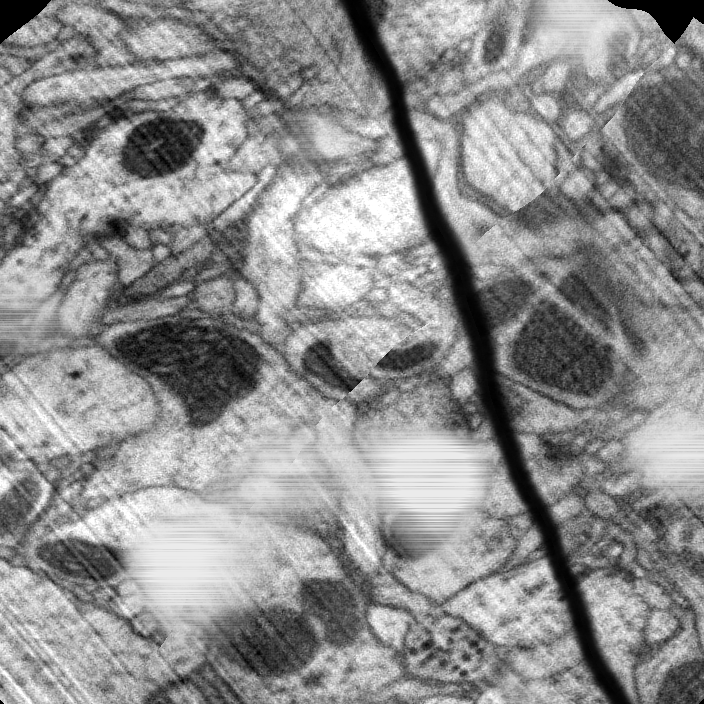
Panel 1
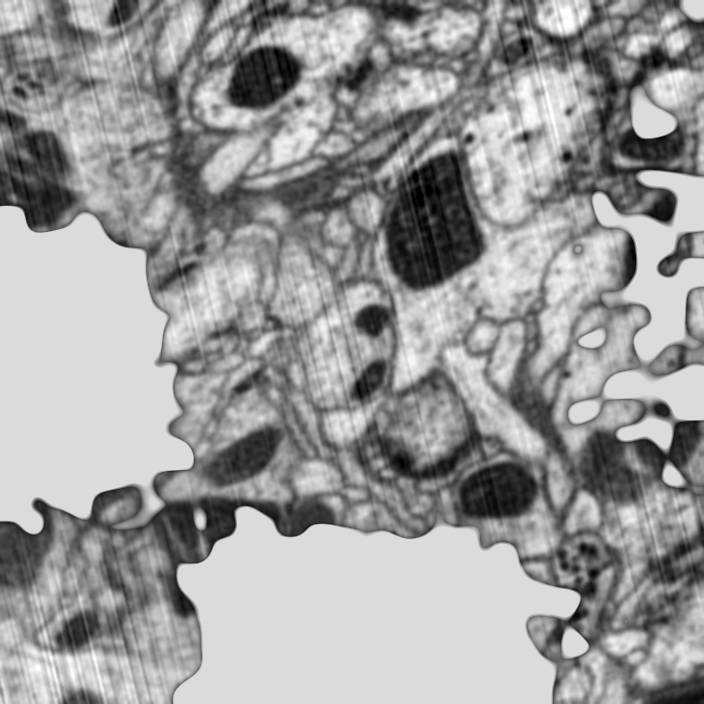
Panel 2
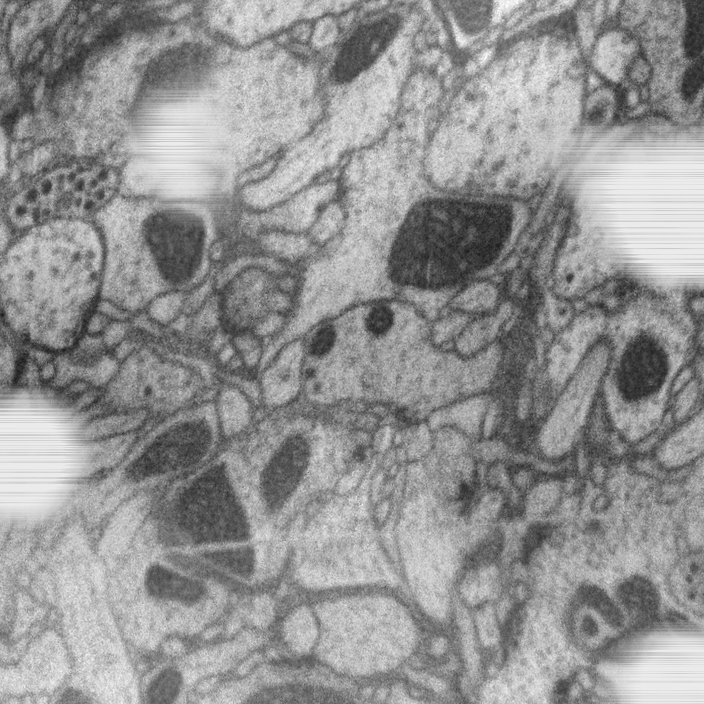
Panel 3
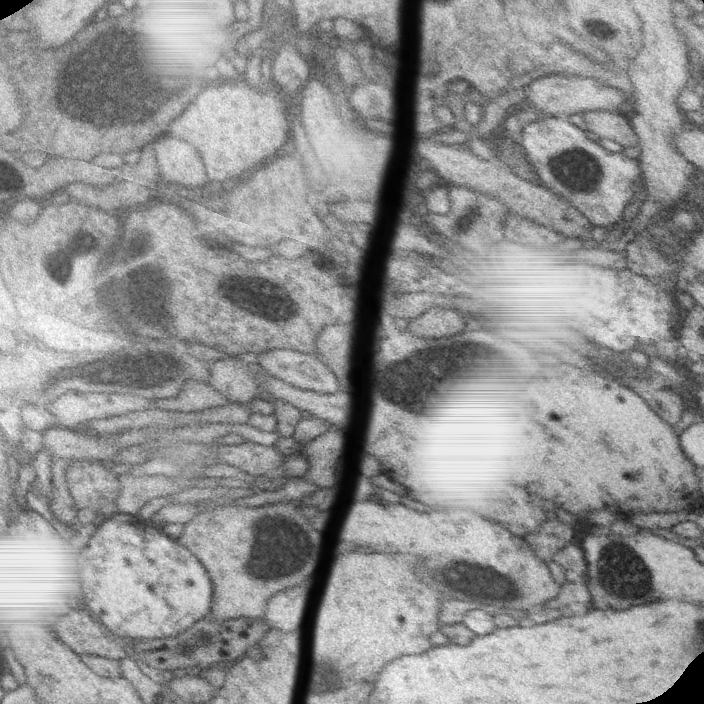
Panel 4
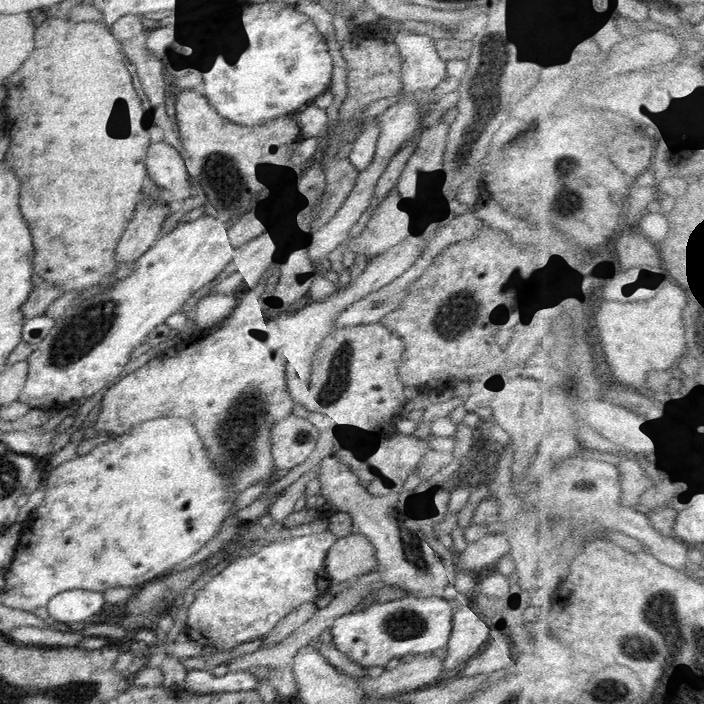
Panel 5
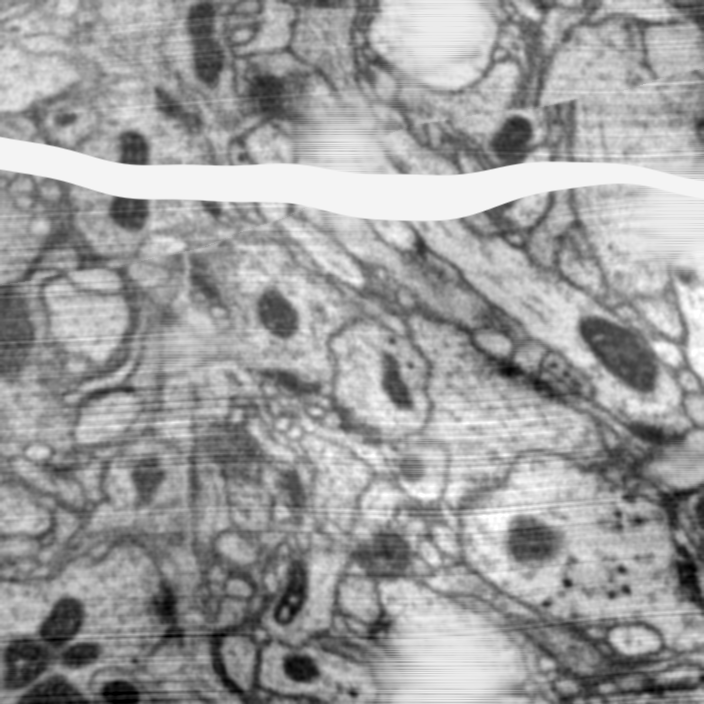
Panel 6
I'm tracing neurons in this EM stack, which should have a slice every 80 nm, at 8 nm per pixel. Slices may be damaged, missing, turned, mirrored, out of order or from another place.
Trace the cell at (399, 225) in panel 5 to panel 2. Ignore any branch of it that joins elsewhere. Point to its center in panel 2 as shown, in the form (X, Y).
(310, 477)

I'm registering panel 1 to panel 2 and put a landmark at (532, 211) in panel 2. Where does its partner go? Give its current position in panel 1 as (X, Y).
(135, 445)

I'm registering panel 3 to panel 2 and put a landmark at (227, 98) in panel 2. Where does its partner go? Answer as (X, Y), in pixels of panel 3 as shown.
(630, 402)

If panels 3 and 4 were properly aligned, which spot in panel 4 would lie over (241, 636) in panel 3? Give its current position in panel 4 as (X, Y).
(94, 178)

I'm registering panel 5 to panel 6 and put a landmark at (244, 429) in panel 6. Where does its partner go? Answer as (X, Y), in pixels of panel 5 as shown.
(487, 438)

